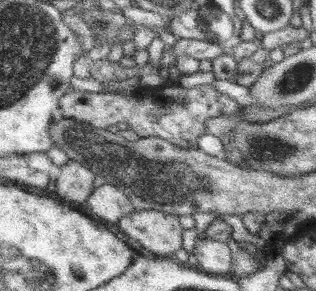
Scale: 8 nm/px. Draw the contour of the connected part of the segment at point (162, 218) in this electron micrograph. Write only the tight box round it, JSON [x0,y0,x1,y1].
[117,210,185,258]

